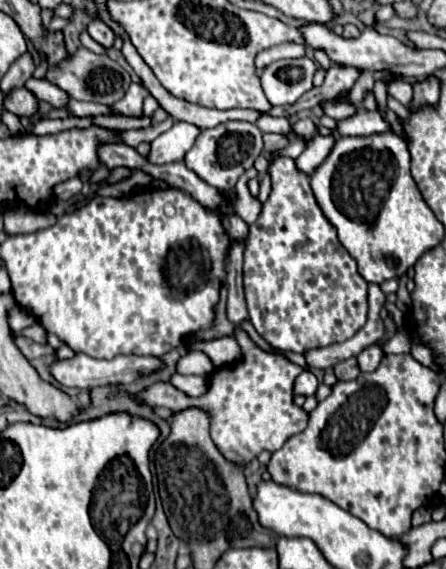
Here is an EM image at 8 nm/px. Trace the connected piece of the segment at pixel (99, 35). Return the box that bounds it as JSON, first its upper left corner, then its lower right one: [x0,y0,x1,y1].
[88,20,116,48]

